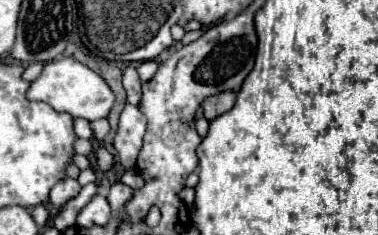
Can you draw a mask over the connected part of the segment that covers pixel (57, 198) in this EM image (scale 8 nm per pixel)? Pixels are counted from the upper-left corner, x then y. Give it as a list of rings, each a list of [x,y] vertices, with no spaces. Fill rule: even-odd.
[[[64,178],[60,184],[56,184],[50,192],[50,202],[56,206],[56,208],[62,208],[68,200],[72,200],[78,192],[80,192],[80,184],[72,178]]]

